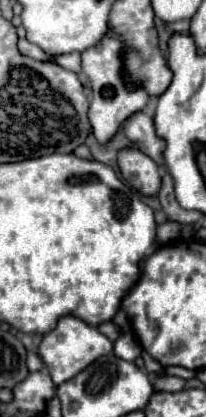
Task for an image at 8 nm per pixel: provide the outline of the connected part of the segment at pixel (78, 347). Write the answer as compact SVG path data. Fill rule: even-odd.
M73 315L61 317L57 327L53 331L49 331L39 345L39 355L45 363L45 367L49 369L49 375L55 385L61 385L63 381L75 377L79 371L83 371L83 367L87 367L95 359L99 359L99 355L109 355L109 353L113 353L111 339Z

